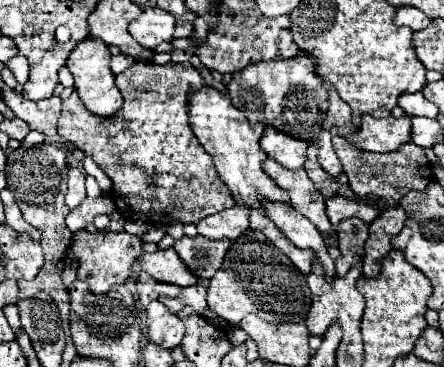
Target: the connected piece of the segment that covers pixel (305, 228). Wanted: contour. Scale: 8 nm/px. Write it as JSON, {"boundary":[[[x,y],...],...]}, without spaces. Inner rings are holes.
{"boundary":[[[263,201],[269,219],[281,229],[281,233],[293,241],[299,249],[313,249],[317,259],[323,265],[325,271],[325,279],[329,283],[333,283],[335,279],[335,263],[327,253],[327,245],[323,235],[313,227],[313,223],[309,223],[309,219],[305,219],[299,211],[295,211],[293,207],[285,205],[285,203],[269,203]]]}

